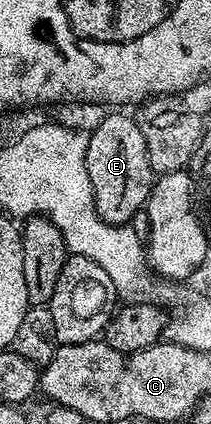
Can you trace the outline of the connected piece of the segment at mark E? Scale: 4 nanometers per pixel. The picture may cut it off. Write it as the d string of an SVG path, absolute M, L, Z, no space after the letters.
M109 112L108 117L102 123L99 123L95 130L87 134L86 170L89 171L90 183L93 184L97 211L108 225L127 225L131 223L135 213L147 206L154 180L154 174L150 167L150 155L146 155L146 139L142 139L140 122L135 116L127 117L124 113L127 112Z

